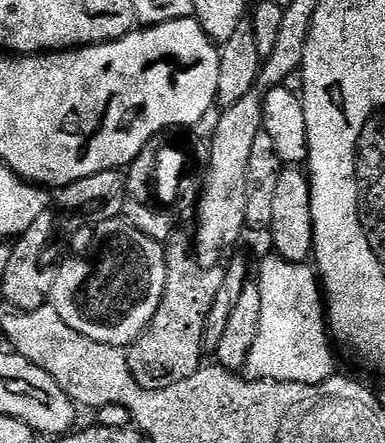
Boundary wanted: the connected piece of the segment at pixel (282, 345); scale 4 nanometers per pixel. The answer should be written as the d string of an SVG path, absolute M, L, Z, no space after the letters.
M272 255L260 263L259 269L257 265L257 277L258 273L261 319L245 366L246 376L257 381L300 381L306 385L319 385L336 376L325 294L316 270L310 264Z

